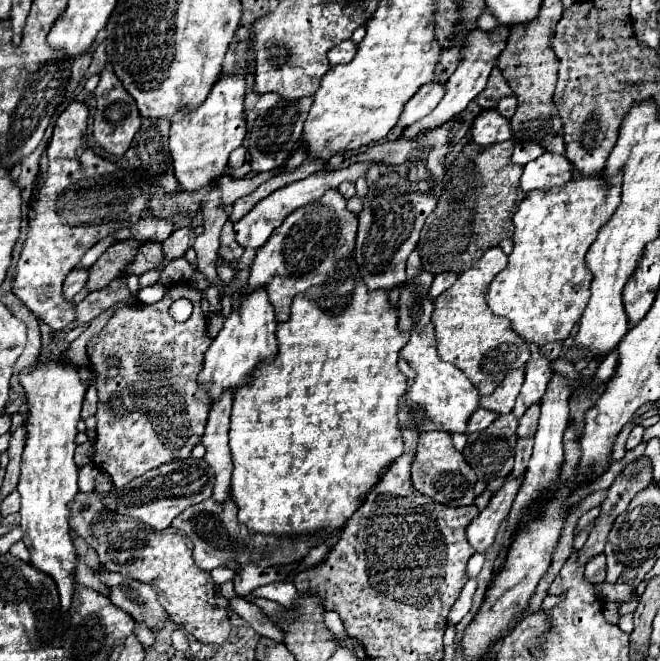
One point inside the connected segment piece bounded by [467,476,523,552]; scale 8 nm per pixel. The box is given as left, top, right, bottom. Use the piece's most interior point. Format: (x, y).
(481, 532)

